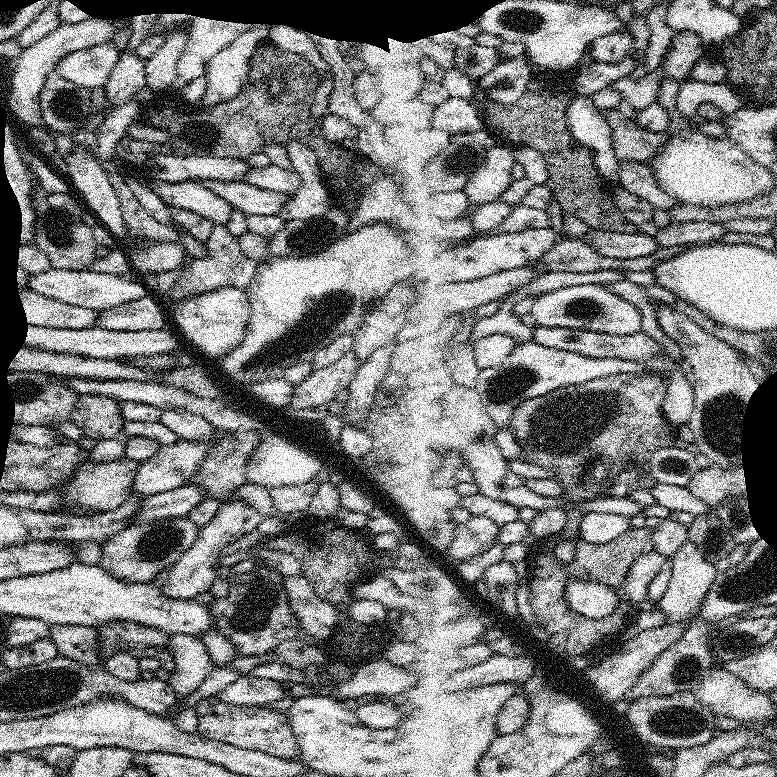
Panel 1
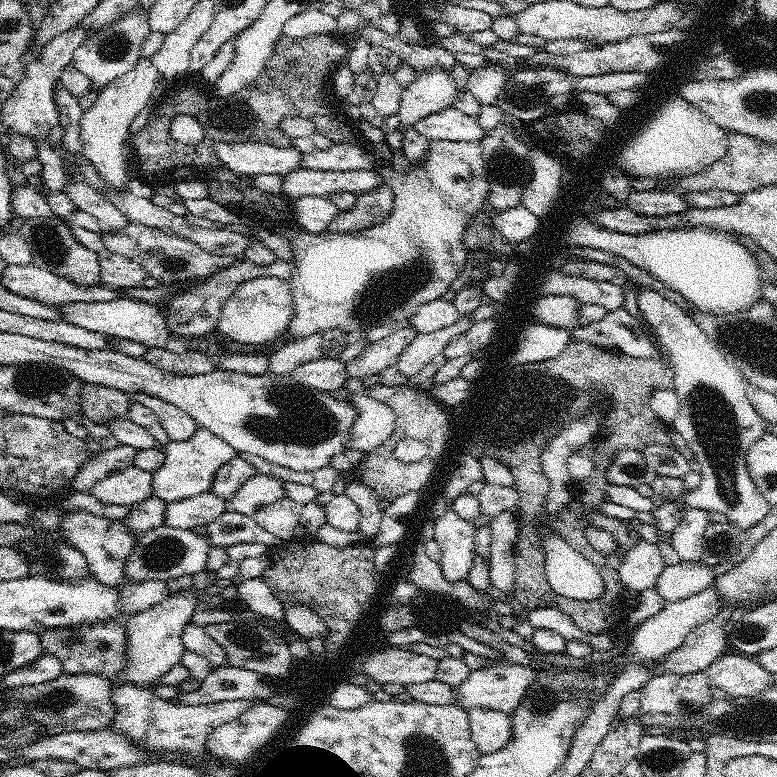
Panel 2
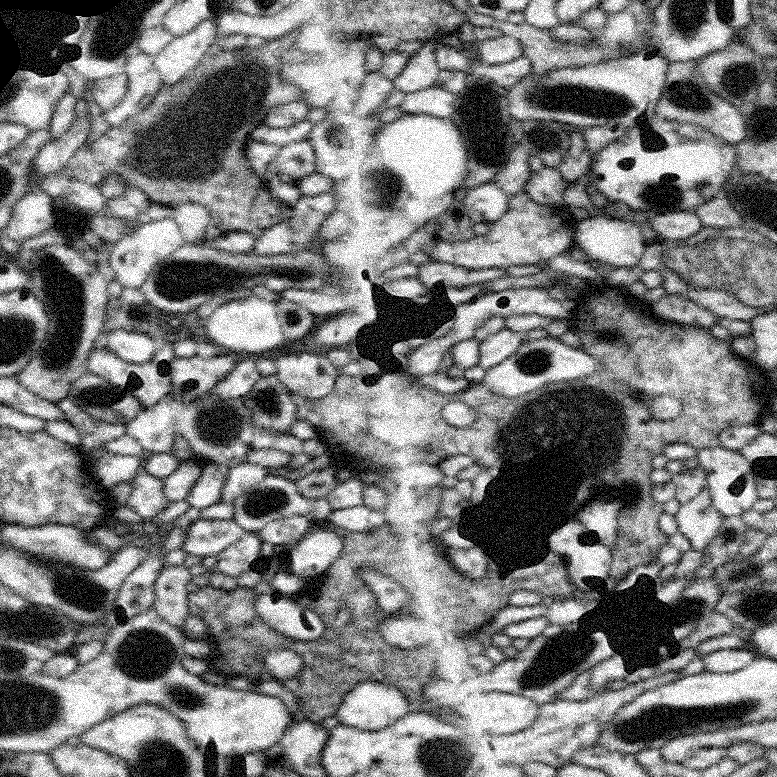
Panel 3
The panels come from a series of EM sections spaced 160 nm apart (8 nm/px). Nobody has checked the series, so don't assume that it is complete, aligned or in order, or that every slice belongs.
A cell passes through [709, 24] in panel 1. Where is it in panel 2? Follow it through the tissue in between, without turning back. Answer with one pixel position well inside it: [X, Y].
[643, 54]

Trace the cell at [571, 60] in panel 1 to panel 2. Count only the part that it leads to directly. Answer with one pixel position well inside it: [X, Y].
[564, 19]

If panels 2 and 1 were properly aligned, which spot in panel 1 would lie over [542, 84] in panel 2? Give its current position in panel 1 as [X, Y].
[514, 74]

